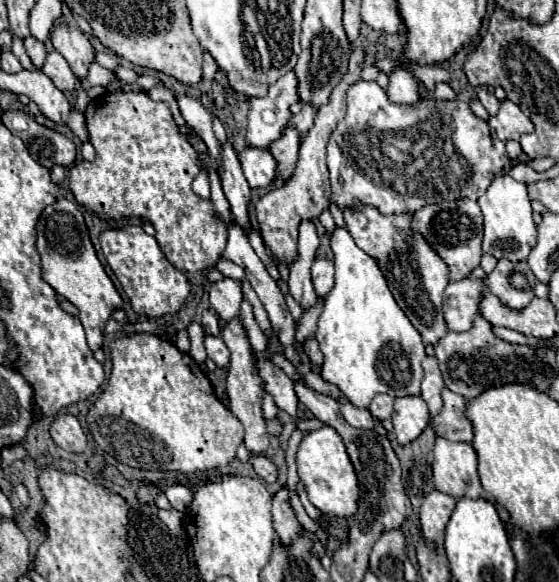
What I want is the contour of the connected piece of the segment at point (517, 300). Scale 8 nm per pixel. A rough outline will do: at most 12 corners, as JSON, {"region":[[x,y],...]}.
{"region":[[498,261],[486,277],[502,305],[520,311],[534,299],[526,261]]}

